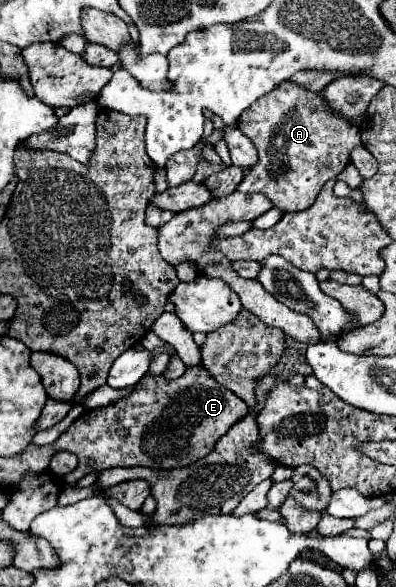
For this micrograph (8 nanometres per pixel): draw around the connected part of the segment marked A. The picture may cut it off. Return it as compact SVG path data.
M290 79L256 99L256 103L240 115L236 125L252 139L260 157L260 161L246 171L238 191L262 193L284 213L308 209L324 183L344 171L350 163L352 149L360 145L360 129L356 125L346 123L344 115L332 111L332 107L324 103L324 95L308 91Z

